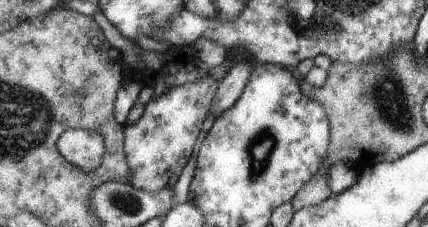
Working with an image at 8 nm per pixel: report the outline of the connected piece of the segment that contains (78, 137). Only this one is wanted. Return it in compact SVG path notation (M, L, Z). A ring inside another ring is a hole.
M68 129L63 137L60 136L58 146L60 153L69 162L87 172L97 169L105 153L105 145L99 132L87 129Z

